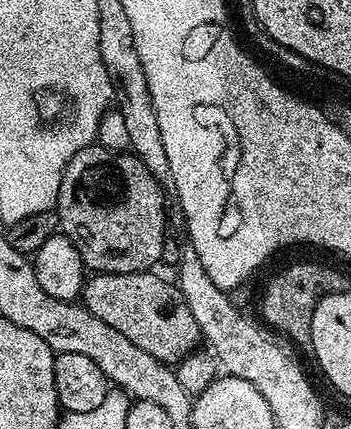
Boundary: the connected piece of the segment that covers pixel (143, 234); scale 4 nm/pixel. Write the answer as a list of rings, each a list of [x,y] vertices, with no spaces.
[[[99,145],[83,147],[74,153],[62,173],[62,185],[54,204],[56,216],[60,218],[59,230],[76,246],[89,272],[117,275],[151,271],[161,262],[166,248],[164,230],[168,227],[168,211],[160,191],[163,191],[162,185],[138,156]]]

